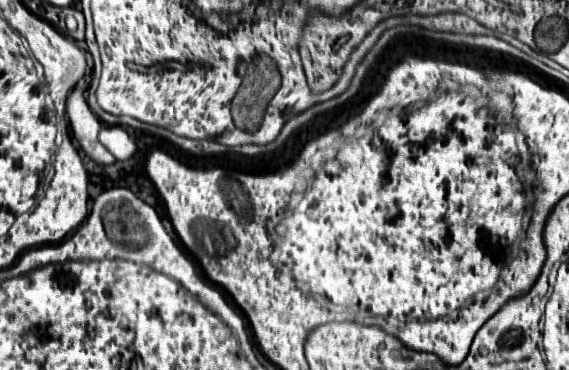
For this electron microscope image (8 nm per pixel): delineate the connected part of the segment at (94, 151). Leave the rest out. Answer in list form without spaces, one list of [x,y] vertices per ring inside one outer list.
[[[74,89],[68,99],[66,99],[66,115],[70,119],[70,127],[74,133],[74,139],[80,143],[80,147],[100,165],[110,165],[114,163],[114,155],[98,141],[98,131],[102,127],[100,119],[90,111],[84,91]]]

